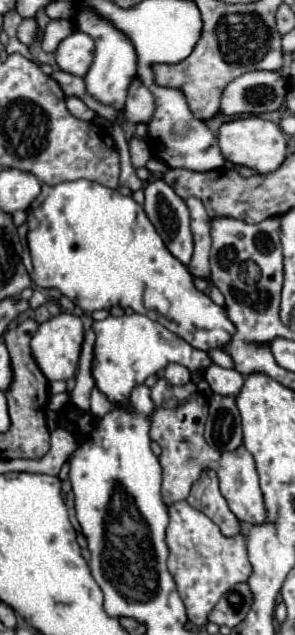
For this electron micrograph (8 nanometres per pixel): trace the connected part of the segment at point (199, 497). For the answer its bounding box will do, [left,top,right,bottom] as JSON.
[187,470,241,536]

